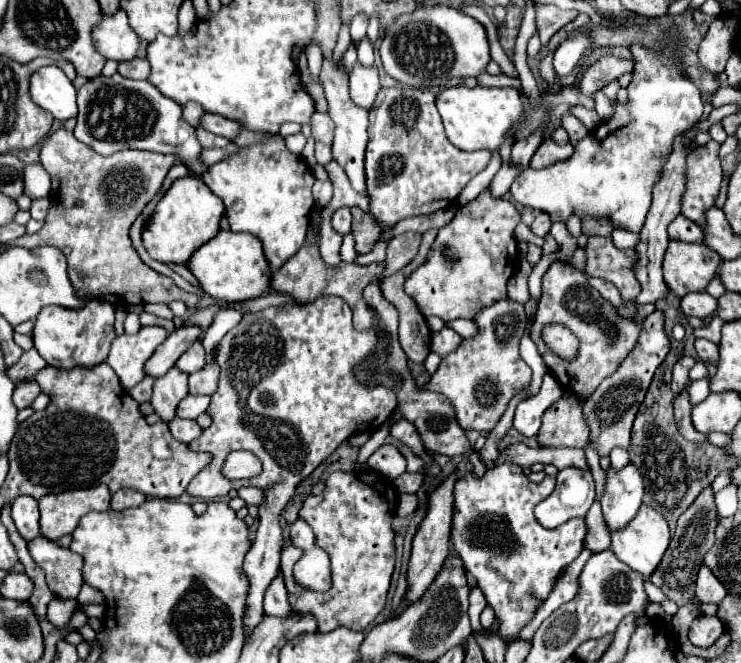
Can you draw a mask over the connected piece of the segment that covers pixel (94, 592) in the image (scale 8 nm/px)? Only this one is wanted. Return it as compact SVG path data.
M84 583L82 589L80 589L80 595L78 595L78 603L82 603L82 605L84 603L104 603L104 597L102 597L102 593L98 589Z

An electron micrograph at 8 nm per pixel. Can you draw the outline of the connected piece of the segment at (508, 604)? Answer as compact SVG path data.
M508 461L494 469L488 469L482 477L476 477L474 471L468 471L454 485L454 519L450 541L456 555L464 561L466 571L470 571L478 581L478 587L486 595L486 601L494 607L496 619L500 623L498 635L506 643L520 641L522 627L534 619L538 607L548 599L554 585L558 583L562 571L584 549L586 537L584 519L570 519L554 529L544 529L534 517L534 507L546 499L546 493L554 491L554 483L556 477L546 477L542 483L532 483L522 473L522 467Z

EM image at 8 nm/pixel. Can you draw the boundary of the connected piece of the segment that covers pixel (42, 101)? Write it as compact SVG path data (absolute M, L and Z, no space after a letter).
M56 65L40 67L30 77L30 95L32 101L50 111L54 119L70 119L78 113L76 109L76 89L64 71Z

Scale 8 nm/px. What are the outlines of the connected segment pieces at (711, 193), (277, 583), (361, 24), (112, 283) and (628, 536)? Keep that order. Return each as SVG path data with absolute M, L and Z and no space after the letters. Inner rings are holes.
M708 141L696 147L688 155L686 171L686 193L682 197L682 215L704 229L704 211L714 207L722 183L720 167L720 143Z
M282 573L272 579L272 587L268 587L264 595L264 611L268 615L288 615L290 603L288 603L288 591L284 591L284 577Z
M364 15L354 17L354 21L352 21L352 25L350 25L350 37L352 37L352 45L354 45L354 47L358 47L360 41L364 39L366 27L368 27L368 21L366 21Z
M54 131L44 139L40 161L52 177L50 209L44 227L34 235L22 235L10 245L36 249L42 245L58 247L68 261L68 277L76 295L84 301L100 299L114 307L132 307L146 303L184 301L188 309L198 305L198 297L182 291L170 277L164 277L144 265L134 251L128 229L144 205L158 193L176 155L152 151L120 151L112 157L96 155L80 143L72 131Z
M648 505L640 507L638 515L628 523L626 529L622 529L620 533L612 535L612 551L614 551L614 555L622 563L626 563L628 567L632 567L634 571L638 571L646 579L660 565L660 559L664 557L664 553L668 549L668 543L670 543L670 529L668 529L666 519L658 511L654 511L652 507L648 507Z

